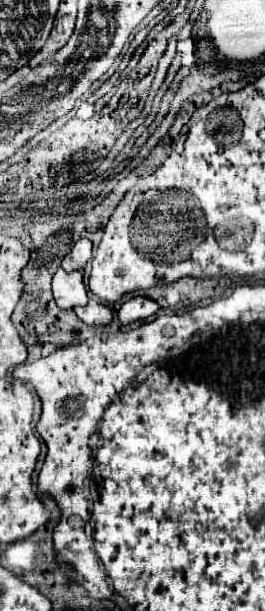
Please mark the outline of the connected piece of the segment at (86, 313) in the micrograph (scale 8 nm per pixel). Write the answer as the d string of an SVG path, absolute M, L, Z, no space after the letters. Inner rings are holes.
M90 300L86 306L76 306L74 312L86 324L108 324L112 320L112 310L94 300Z

